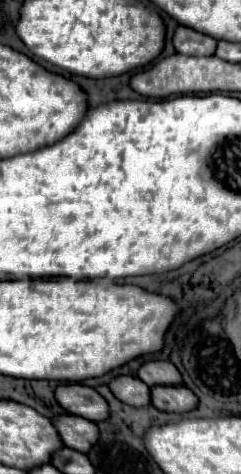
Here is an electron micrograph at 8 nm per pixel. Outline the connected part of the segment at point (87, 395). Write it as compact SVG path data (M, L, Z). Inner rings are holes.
M60 385L56 389L56 399L68 413L86 417L88 421L104 421L110 415L106 399L86 385Z

